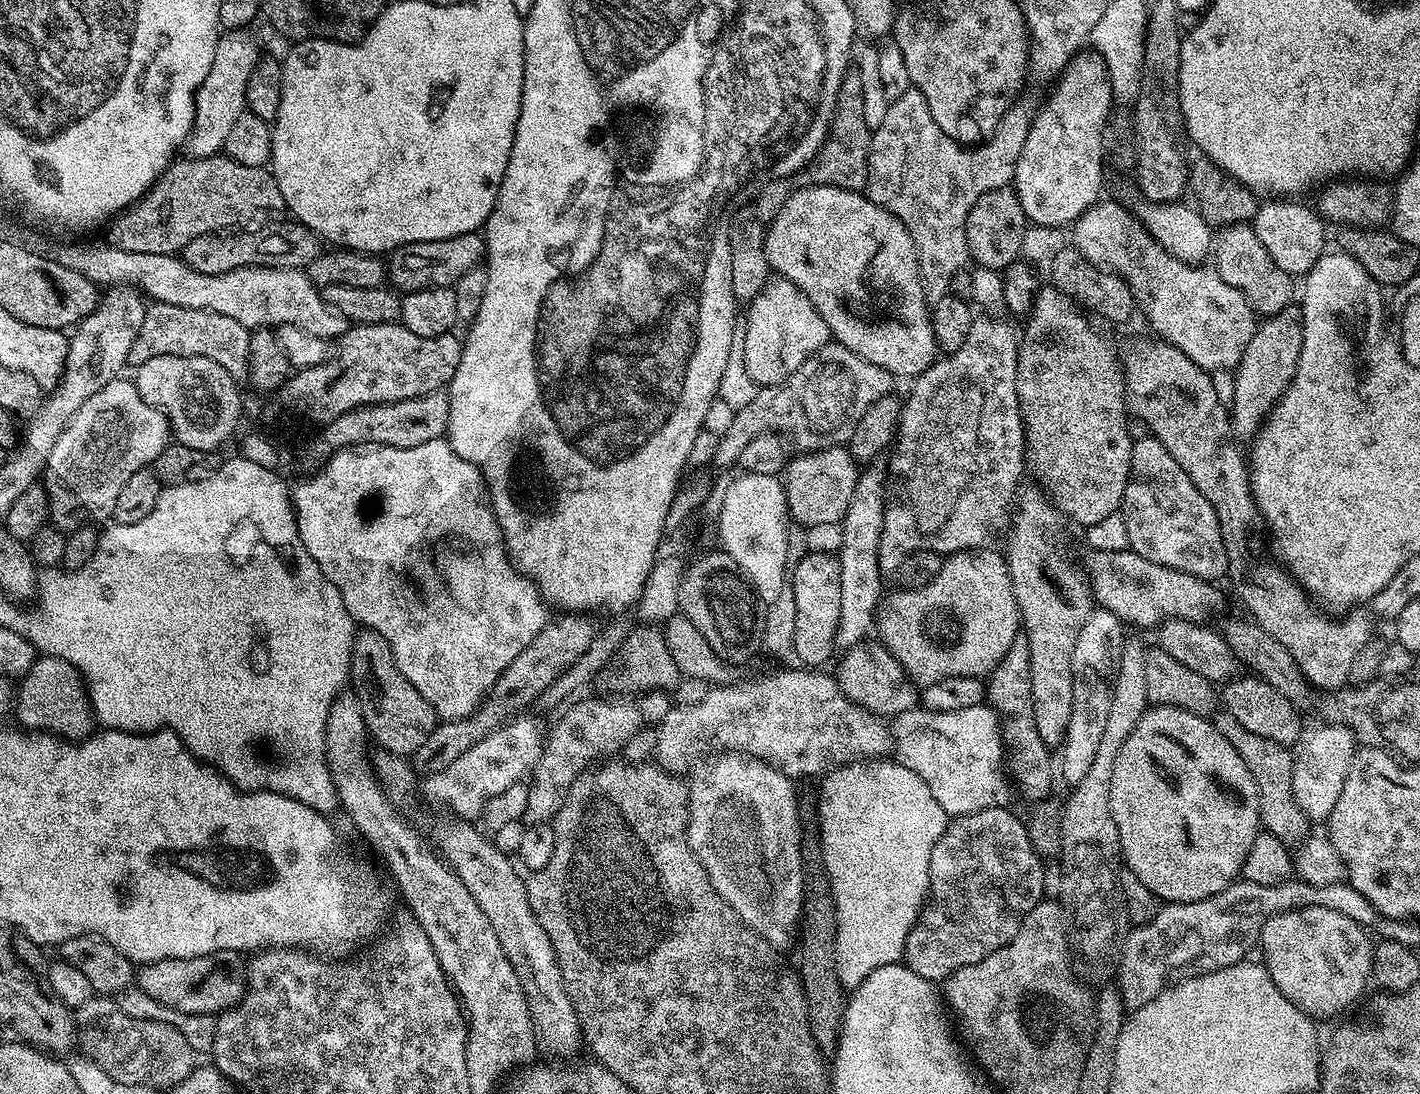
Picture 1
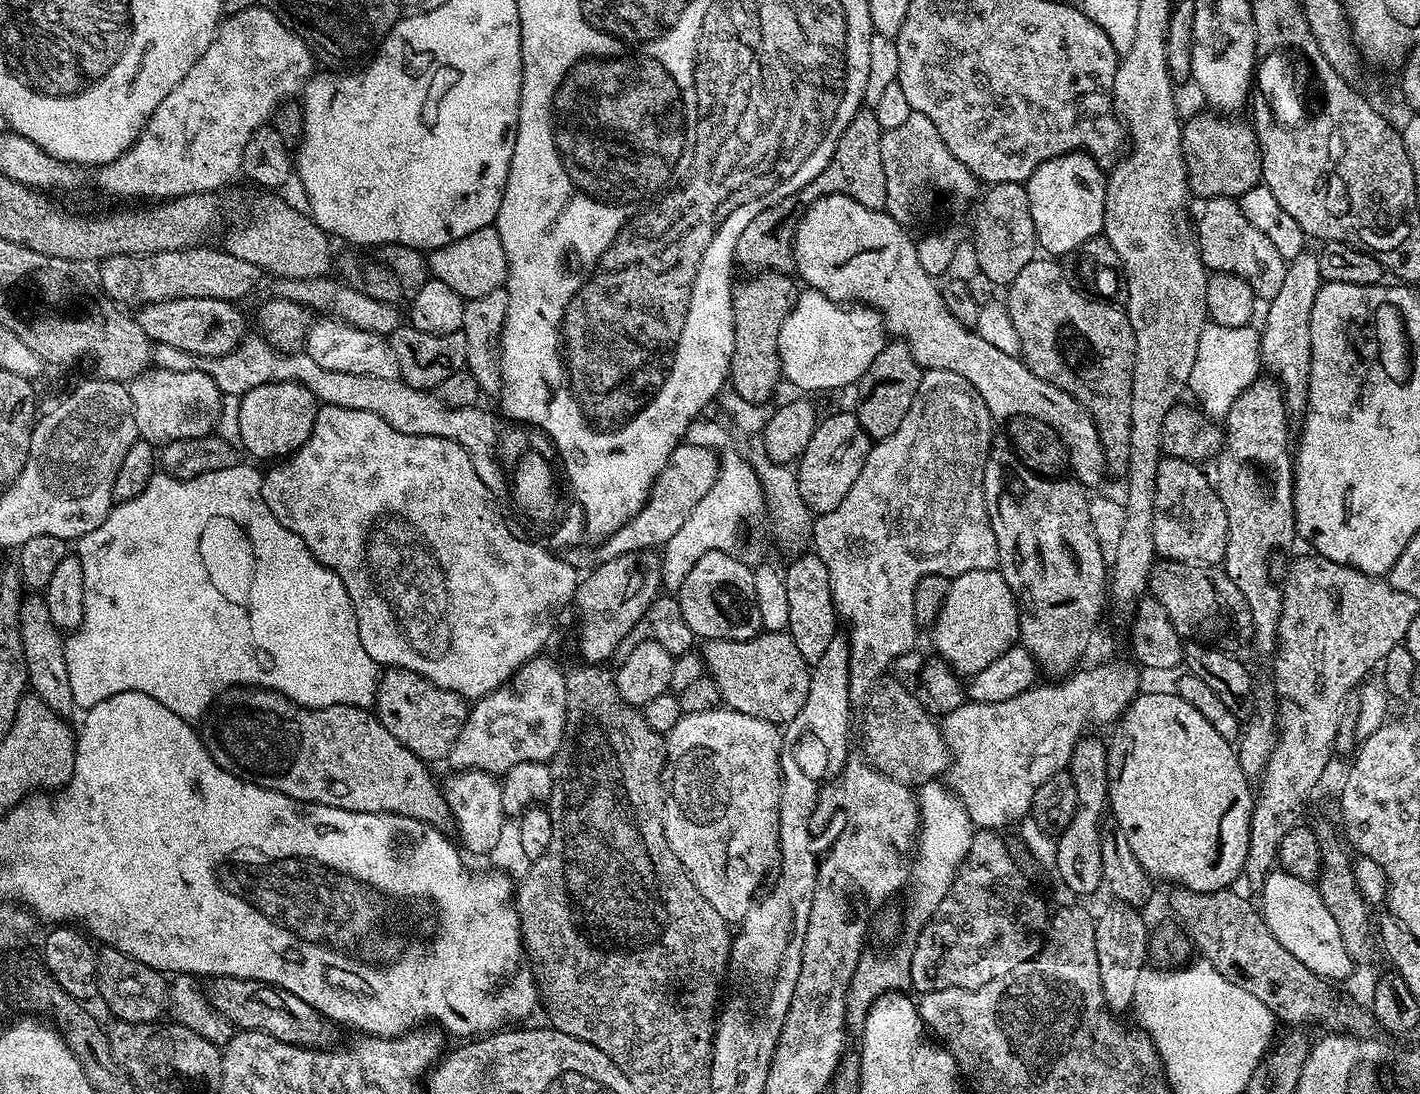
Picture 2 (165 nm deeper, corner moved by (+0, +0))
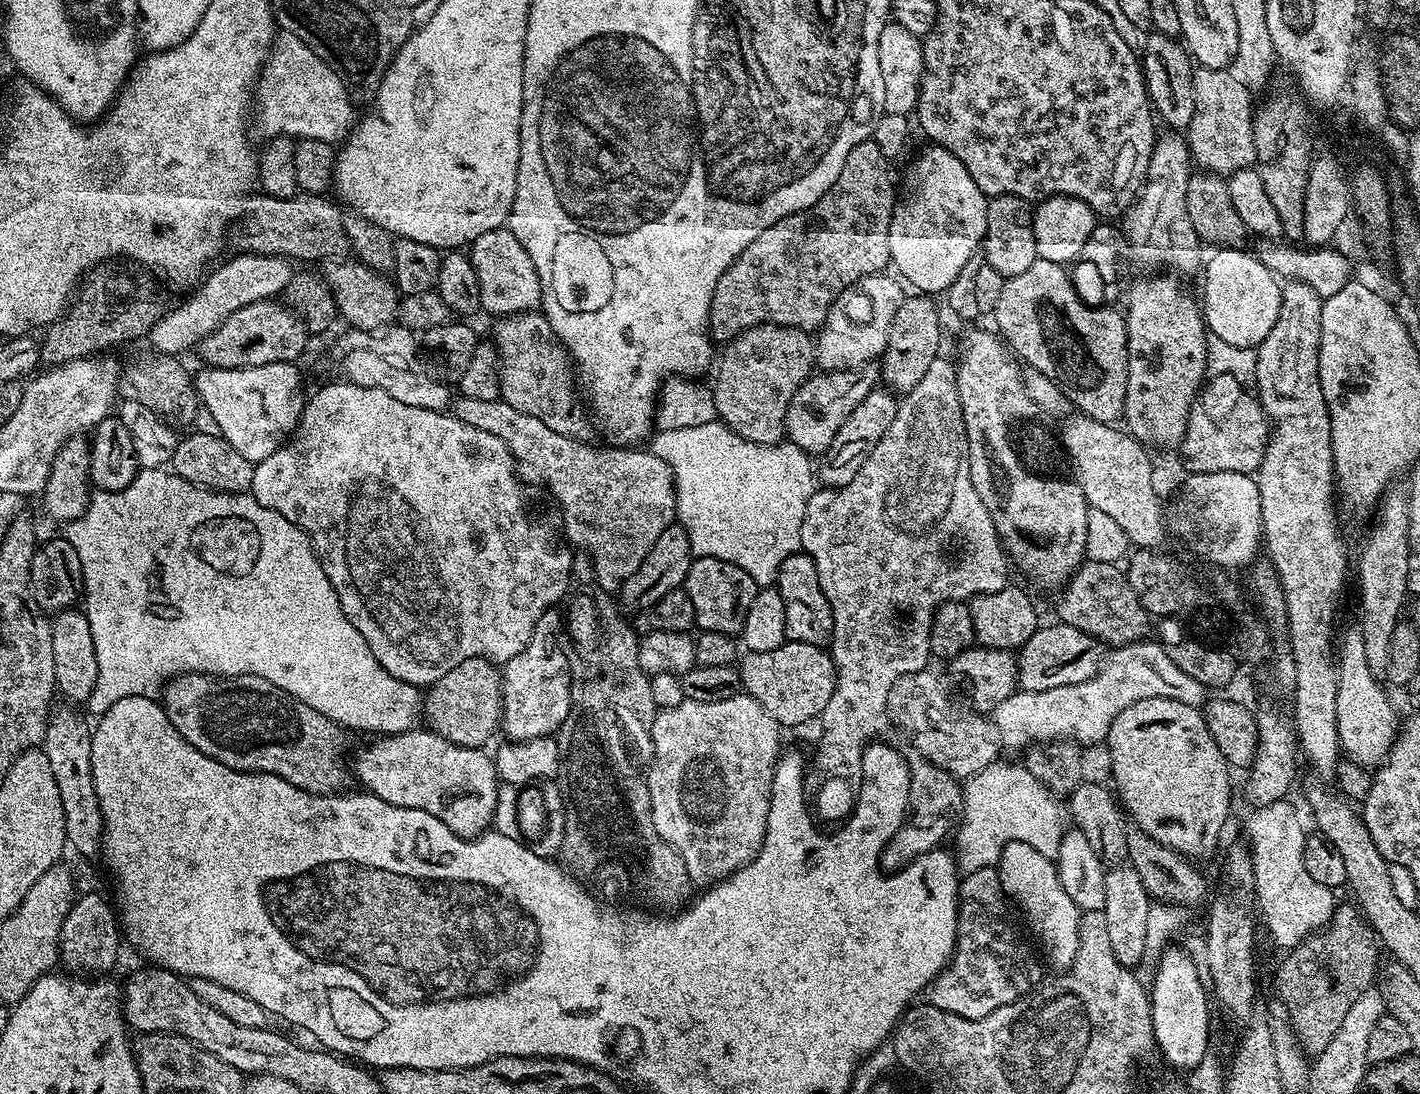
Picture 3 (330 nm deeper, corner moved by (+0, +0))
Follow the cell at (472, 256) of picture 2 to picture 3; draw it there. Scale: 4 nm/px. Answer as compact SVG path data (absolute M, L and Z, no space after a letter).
M495 228L490 234L482 234L470 246L470 255L474 274L478 274L478 290L480 291L480 306L492 318L512 316L516 312L531 312L541 307L542 286L538 278L538 270L534 262L530 262L530 254L514 238L507 228Z

